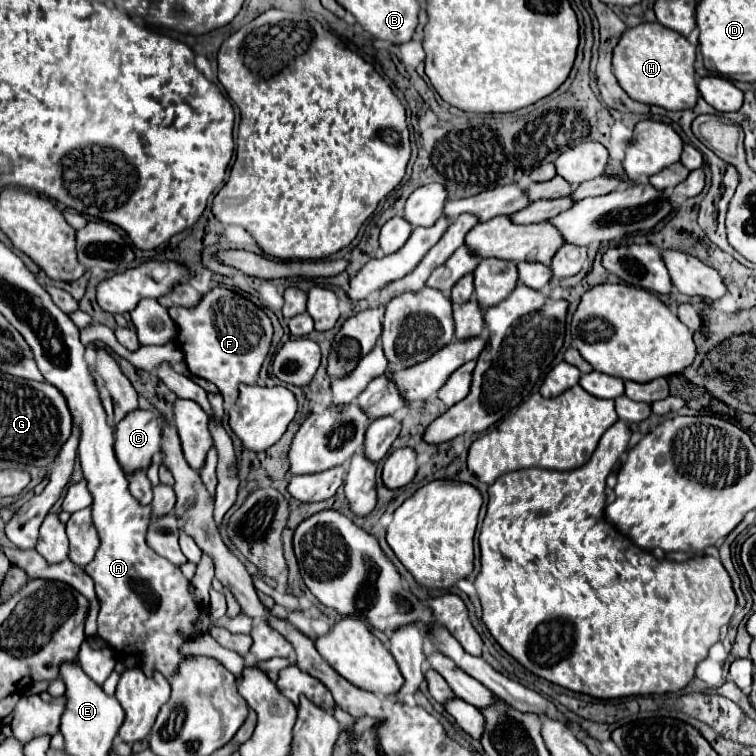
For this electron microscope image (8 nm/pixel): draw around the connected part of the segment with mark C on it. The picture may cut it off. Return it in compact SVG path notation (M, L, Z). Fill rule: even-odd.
M151 409L129 411L121 423L115 427L115 455L123 467L123 471L131 473L135 469L147 469L153 461L153 455L161 449L161 423L159 415Z

